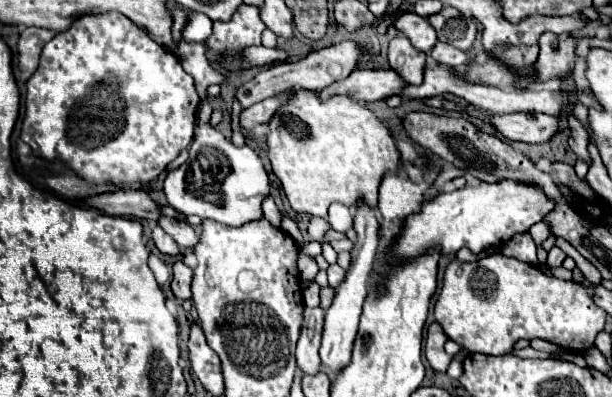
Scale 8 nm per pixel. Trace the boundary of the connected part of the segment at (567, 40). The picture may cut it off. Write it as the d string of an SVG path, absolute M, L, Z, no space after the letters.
M543 33L539 39L539 81L547 81L553 77L563 77L563 73L569 73L577 61L575 55L575 39L571 35L563 37L563 41L559 41L559 51L551 49L551 43L559 39L553 33Z

